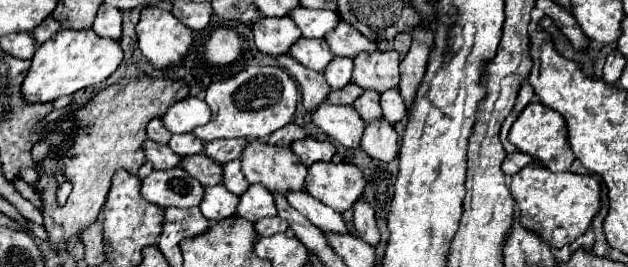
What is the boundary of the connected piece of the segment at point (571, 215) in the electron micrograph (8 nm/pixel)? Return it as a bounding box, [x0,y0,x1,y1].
[503,151,601,247]

